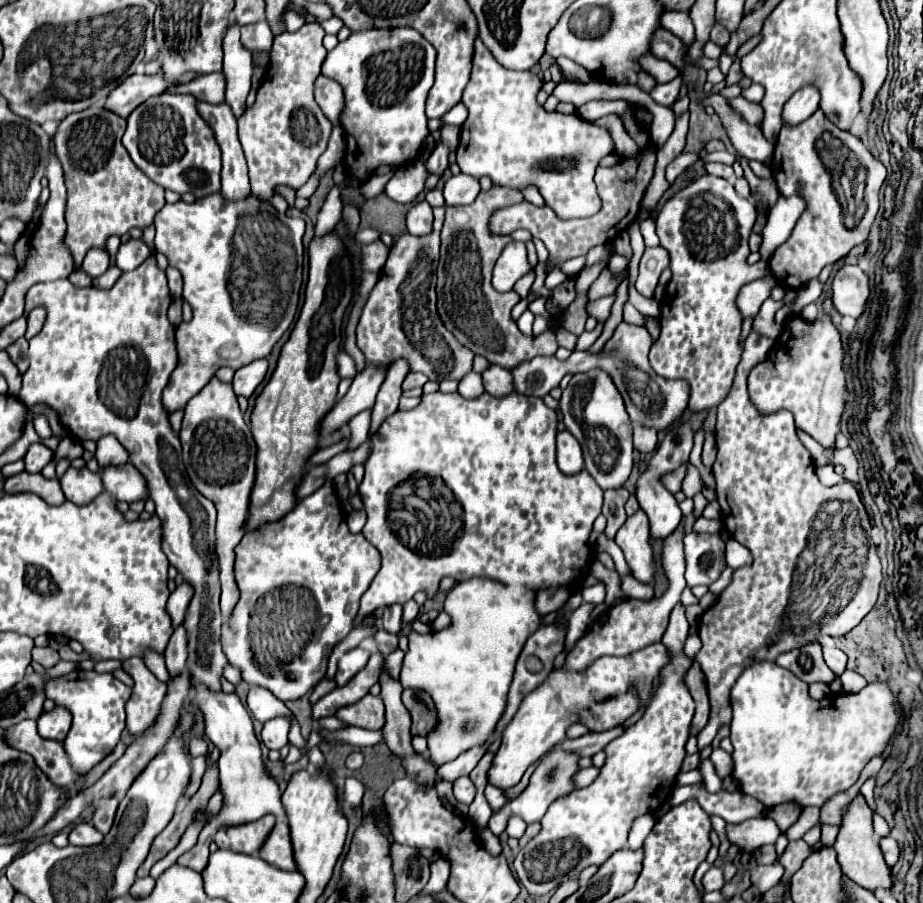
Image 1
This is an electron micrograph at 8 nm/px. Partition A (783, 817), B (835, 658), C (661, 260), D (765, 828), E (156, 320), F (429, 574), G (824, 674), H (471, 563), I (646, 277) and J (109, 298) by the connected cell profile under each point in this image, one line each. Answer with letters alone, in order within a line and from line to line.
A
B
C I
D
E J
F H
G

